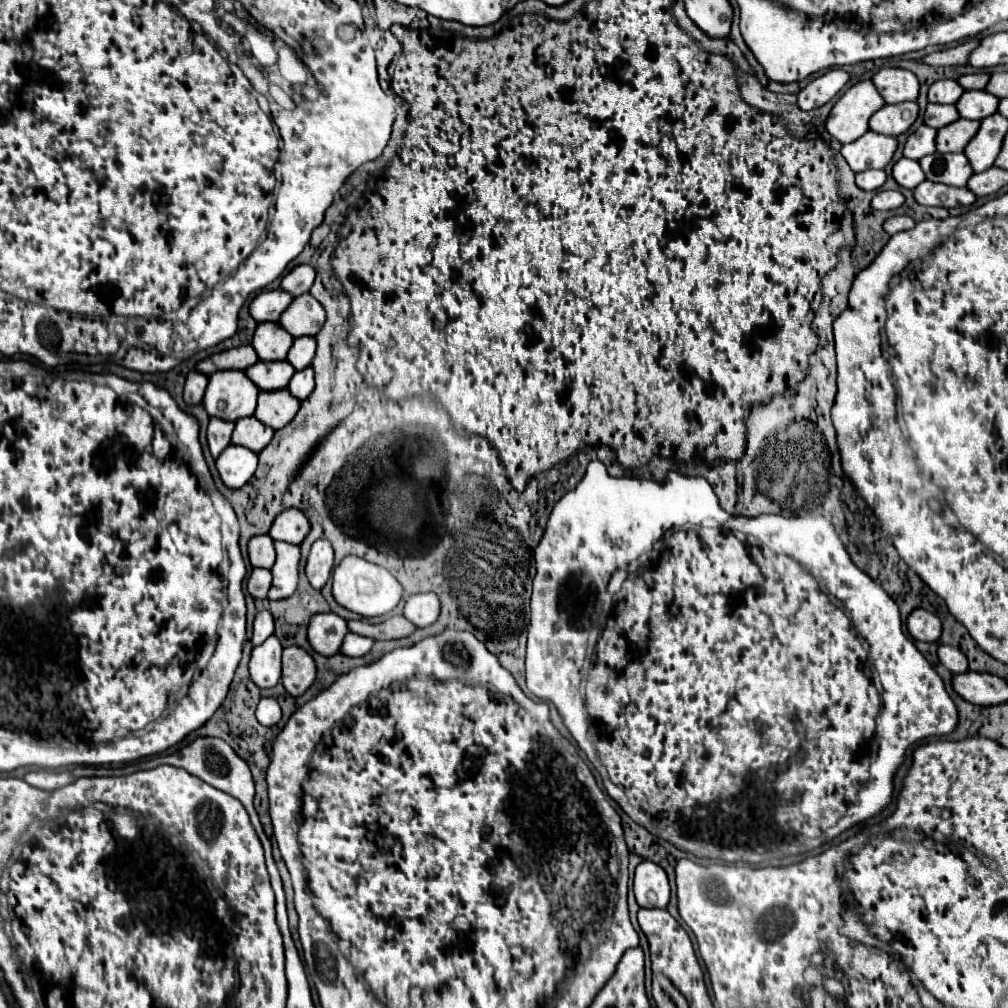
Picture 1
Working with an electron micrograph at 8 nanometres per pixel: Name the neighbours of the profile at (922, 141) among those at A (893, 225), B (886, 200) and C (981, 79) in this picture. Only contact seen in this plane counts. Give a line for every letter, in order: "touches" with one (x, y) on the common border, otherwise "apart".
A: apart
B: apart
C: apart

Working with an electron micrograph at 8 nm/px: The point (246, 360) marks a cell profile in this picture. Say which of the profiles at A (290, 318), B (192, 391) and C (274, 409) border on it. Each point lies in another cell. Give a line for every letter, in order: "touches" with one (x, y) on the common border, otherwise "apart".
A: apart
B: touches (201, 372)
C: apart

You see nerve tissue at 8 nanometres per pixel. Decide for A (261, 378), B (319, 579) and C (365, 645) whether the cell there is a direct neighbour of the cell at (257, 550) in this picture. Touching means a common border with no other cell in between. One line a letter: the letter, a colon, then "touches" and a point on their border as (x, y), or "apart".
A: apart
B: apart
C: apart

